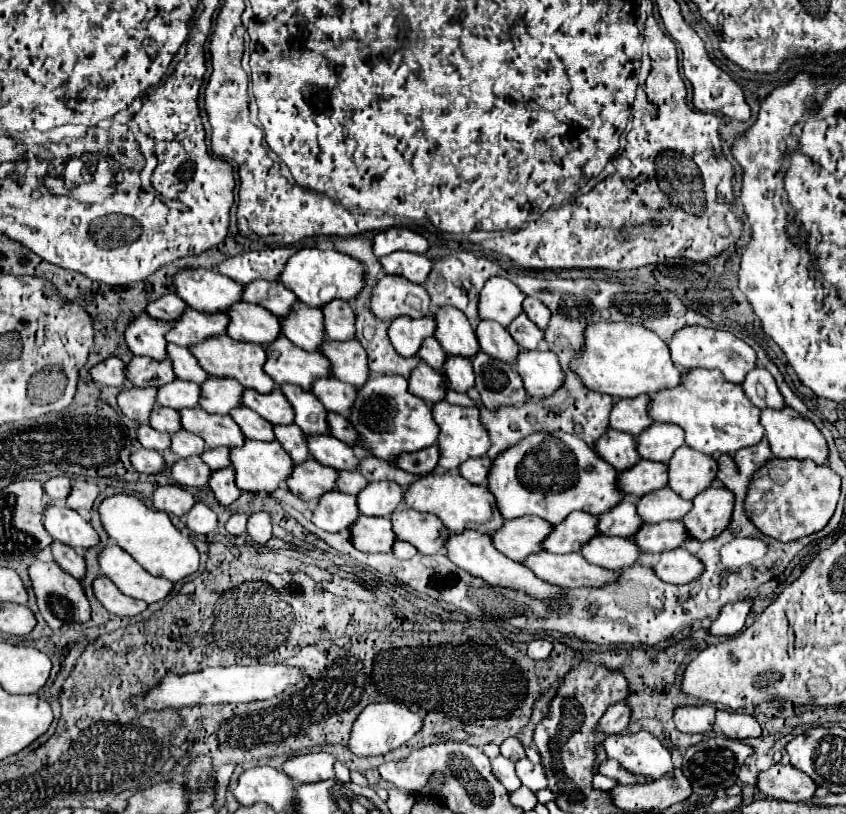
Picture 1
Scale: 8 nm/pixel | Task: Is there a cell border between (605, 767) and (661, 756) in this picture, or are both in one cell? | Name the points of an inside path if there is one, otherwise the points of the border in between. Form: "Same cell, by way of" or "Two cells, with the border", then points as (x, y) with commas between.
Two cells, with the border (608, 759), (617, 760), (620, 763), (620, 766), (622, 766), (622, 768), (625, 768), (628, 772), (630, 772), (630, 774), (650, 777), (651, 781)

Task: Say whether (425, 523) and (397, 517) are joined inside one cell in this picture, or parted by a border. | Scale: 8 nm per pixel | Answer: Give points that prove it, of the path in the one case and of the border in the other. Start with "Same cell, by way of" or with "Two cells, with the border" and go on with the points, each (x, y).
Same cell, by way of (412, 529)

